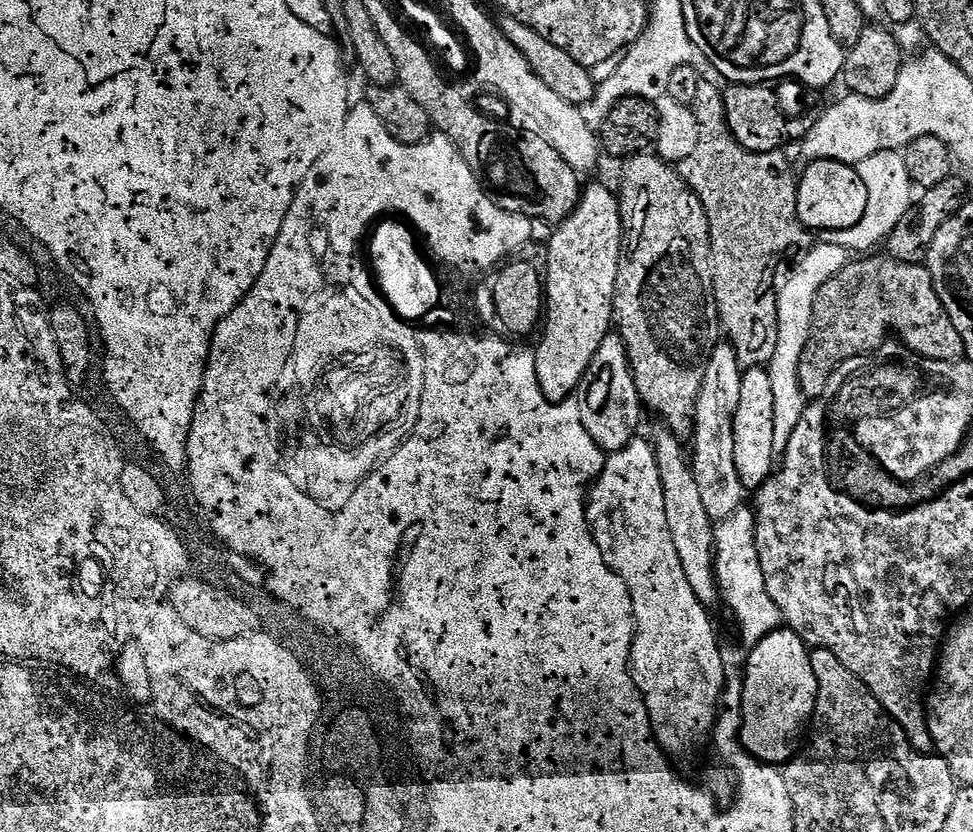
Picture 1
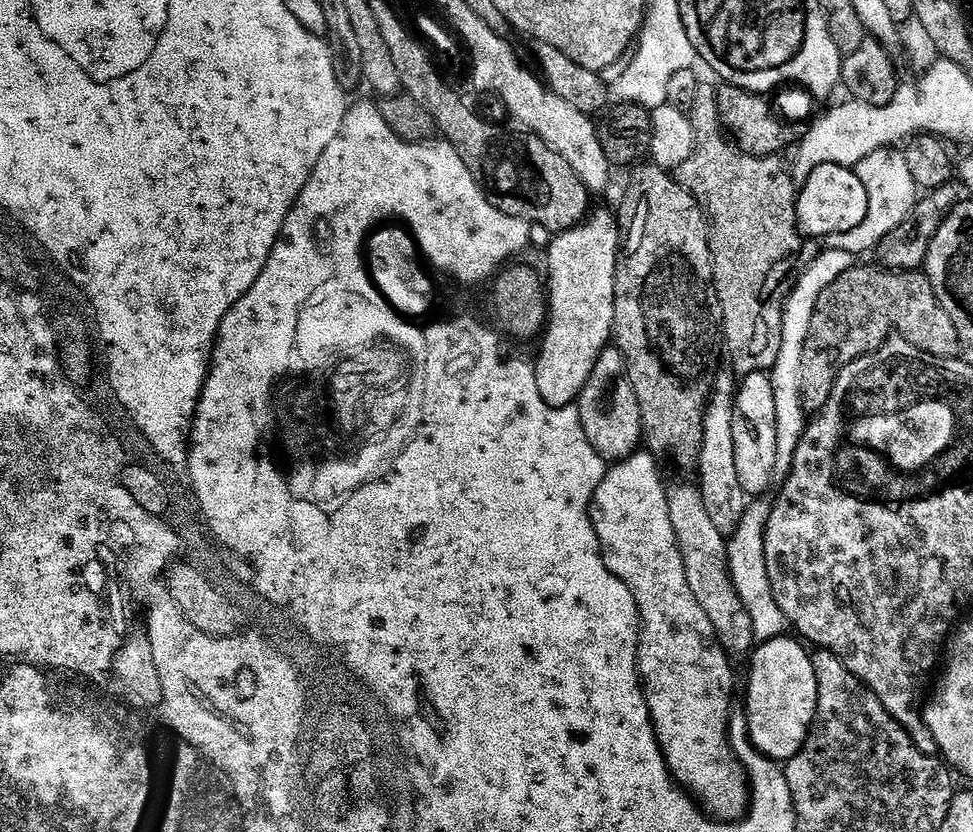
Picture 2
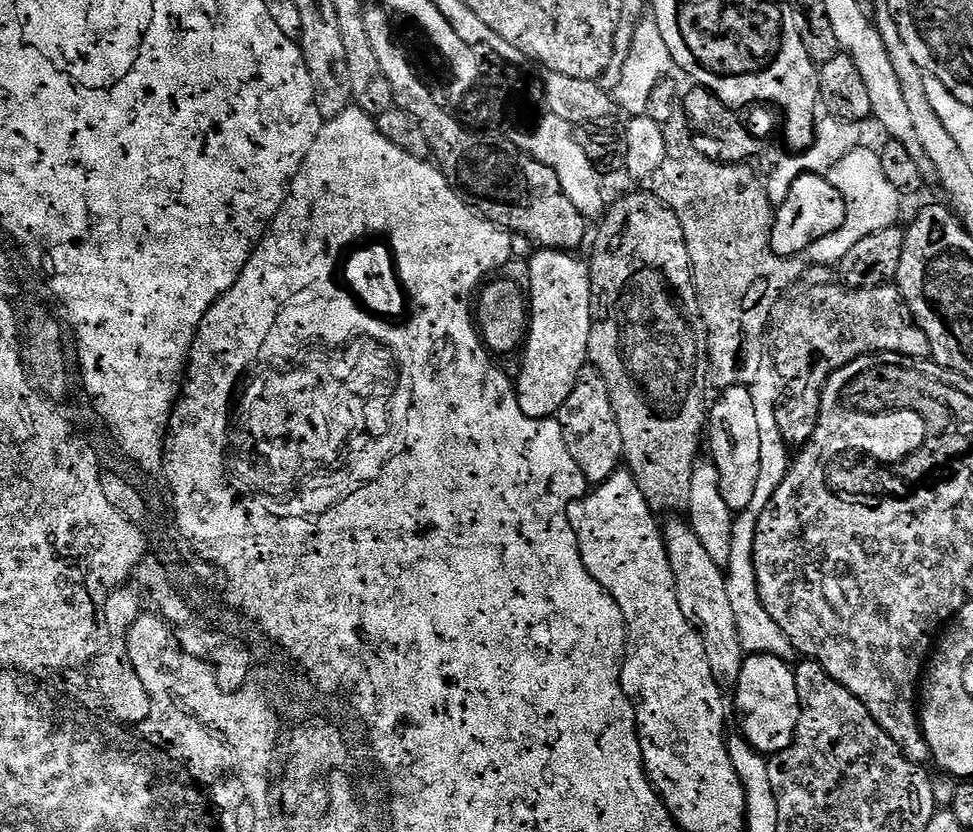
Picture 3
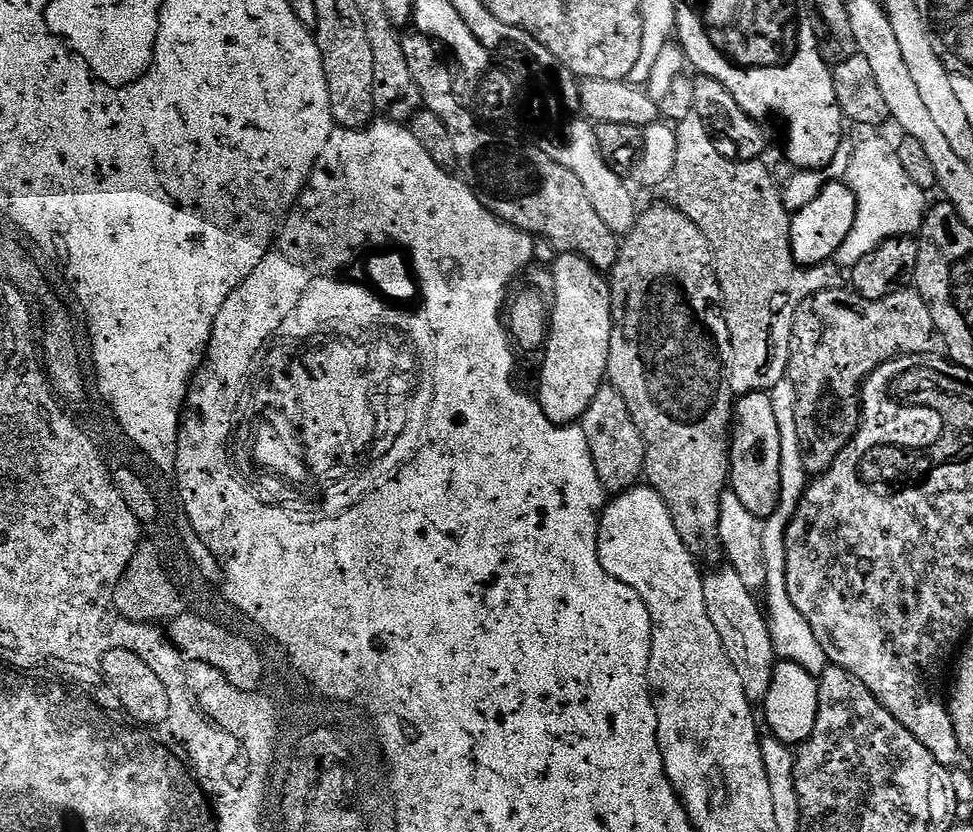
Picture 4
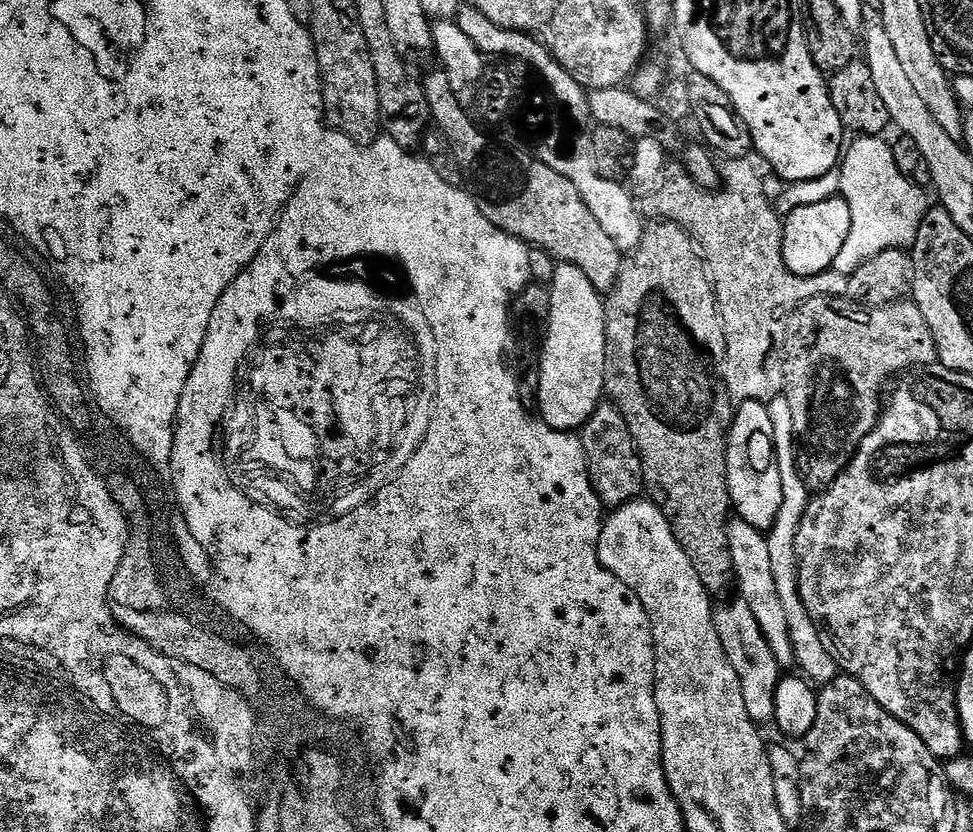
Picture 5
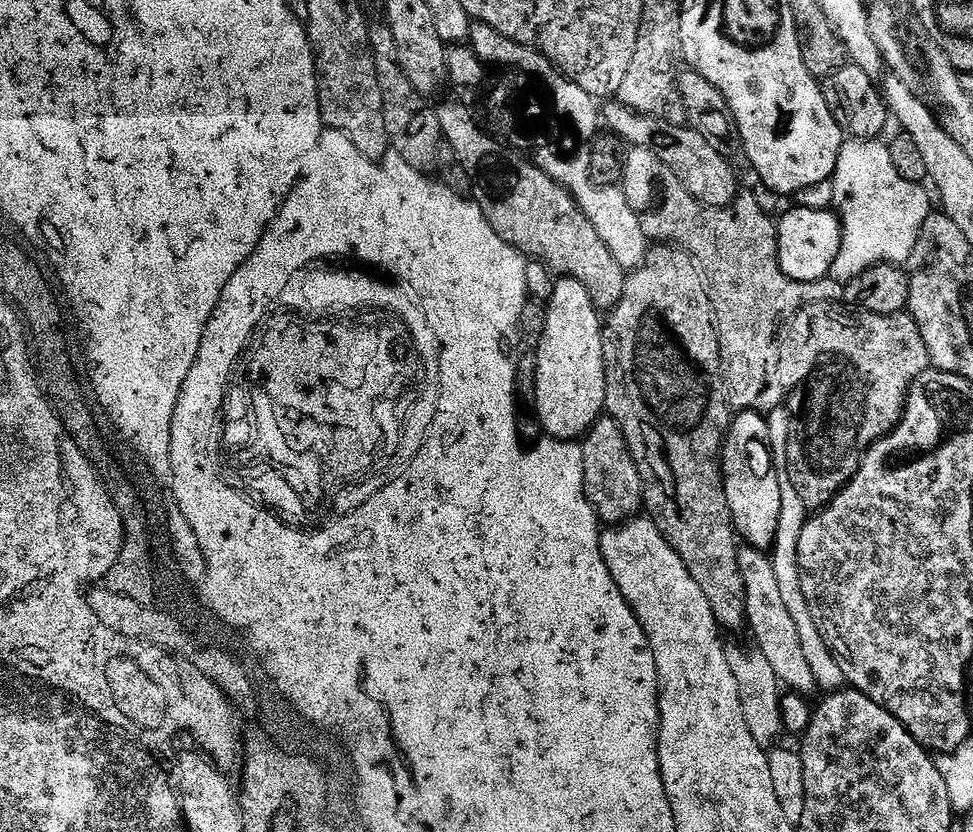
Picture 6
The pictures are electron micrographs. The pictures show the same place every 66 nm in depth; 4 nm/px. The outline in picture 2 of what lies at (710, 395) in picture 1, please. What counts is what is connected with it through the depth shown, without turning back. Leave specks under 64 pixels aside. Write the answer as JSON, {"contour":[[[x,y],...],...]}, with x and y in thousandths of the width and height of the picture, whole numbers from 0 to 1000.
{"contour":[[[729,494],[724,504],[723,536],[717,549],[719,563],[719,581],[717,588],[721,593],[724,608],[738,639],[746,647],[755,643],[757,632],[769,607],[769,596],[761,584],[758,567],[755,560],[755,516],[748,506],[746,495]]]}

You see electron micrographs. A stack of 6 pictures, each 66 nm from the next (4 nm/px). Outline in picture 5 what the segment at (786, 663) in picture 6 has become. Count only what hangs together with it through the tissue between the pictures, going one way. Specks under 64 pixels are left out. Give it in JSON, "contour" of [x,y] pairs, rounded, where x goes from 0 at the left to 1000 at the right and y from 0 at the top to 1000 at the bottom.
{"contour":[[[760,623],[751,624],[748,629],[747,651],[749,654],[753,694],[758,700],[760,718],[773,733],[784,764],[787,767],[792,784],[801,797],[813,797],[816,793],[816,781],[812,769],[808,736],[798,714],[797,694],[788,645],[782,636],[773,633]]]}

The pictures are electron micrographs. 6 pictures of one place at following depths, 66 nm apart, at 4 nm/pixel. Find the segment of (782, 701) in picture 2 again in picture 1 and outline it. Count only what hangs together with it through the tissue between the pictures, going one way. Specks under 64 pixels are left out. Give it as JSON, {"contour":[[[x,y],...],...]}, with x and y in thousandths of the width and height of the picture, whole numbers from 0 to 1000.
{"contour":[[[801,755],[770,782],[764,803],[765,817],[763,813],[763,831],[758,837],[763,862],[758,888],[766,904],[778,913],[805,921],[819,903],[820,891],[839,851],[839,816],[831,780],[814,756]]]}

